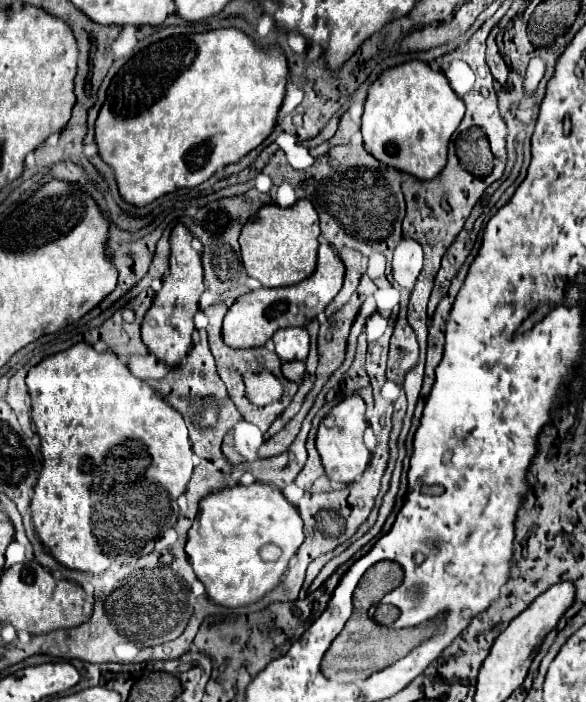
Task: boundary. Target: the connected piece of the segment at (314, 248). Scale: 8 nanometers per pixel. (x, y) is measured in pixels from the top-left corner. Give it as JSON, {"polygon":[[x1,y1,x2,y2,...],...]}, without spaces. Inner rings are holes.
{"polygon":[[298,200,290,208,282,208,276,204,262,206,252,220,242,228,240,246,242,246,242,262,250,278,262,282,262,286,290,286,298,284,314,272,316,252,318,252,318,212,314,210,310,200]]}

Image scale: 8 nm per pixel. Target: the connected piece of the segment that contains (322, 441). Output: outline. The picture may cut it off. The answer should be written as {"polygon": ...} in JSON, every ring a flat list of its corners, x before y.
{"polygon":[[352,394,352,396,346,396,342,402,338,402,330,414,320,422,320,428,318,428,318,436,316,436,316,448,320,452,320,458,322,458,322,466,324,466,324,472,330,480,334,482,344,482,344,484,350,484,354,482,368,466,368,460,370,460,370,452,368,448,364,446,364,430,366,430,366,406,364,406,364,400,358,396,358,394]]}

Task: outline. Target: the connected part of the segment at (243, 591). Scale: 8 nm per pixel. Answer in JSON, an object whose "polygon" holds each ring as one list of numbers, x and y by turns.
{"polygon":[[254,482,250,486,234,486,222,492,212,492,200,500,200,514,196,516,186,542,186,554,192,562,192,568,198,580,206,586,208,598,226,608,240,608,254,604,274,590,288,566,288,560,296,554,304,542,302,518,298,510,282,496,280,490,274,490,268,484]]}

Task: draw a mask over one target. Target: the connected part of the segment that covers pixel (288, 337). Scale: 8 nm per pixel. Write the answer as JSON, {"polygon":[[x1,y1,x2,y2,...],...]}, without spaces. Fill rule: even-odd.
{"polygon":[[284,328,276,330,272,336,272,342,276,346,276,354,282,362,292,360,306,360,310,338,304,328]]}

